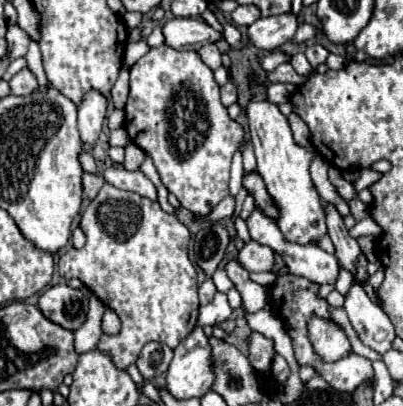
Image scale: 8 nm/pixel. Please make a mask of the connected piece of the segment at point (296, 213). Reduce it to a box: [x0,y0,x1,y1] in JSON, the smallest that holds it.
[247,85,327,245]

